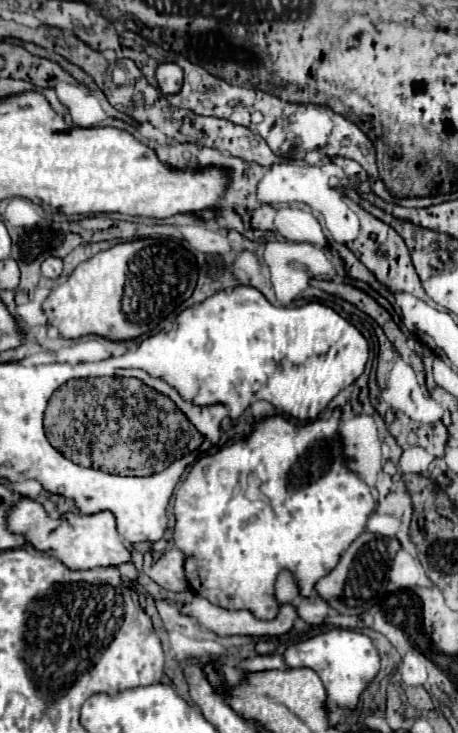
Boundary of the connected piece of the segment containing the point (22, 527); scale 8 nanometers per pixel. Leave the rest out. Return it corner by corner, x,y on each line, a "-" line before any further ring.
18,497
16,505
12,505
8,513
8,529
16,535
22,535
32,549
44,553
48,557
56,557
68,569
92,569
92,567
108,567
130,561
130,551
122,543
116,531
116,519
108,511
100,513
62,513
58,519
50,517
44,505
30,497

